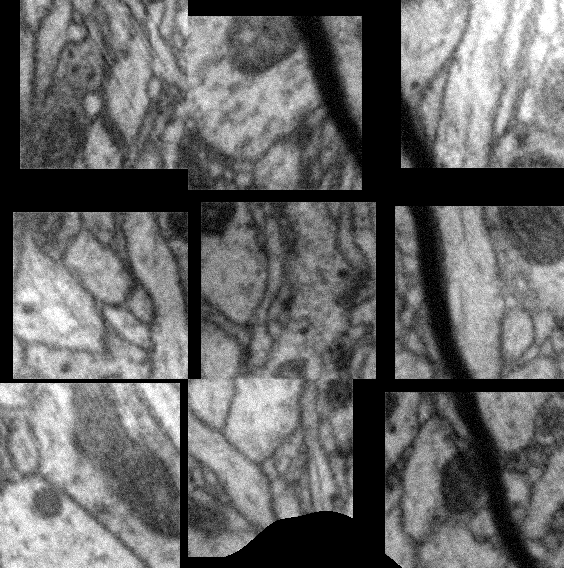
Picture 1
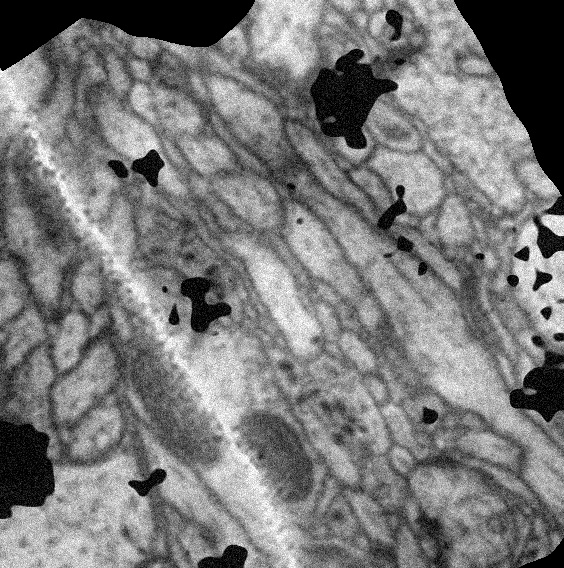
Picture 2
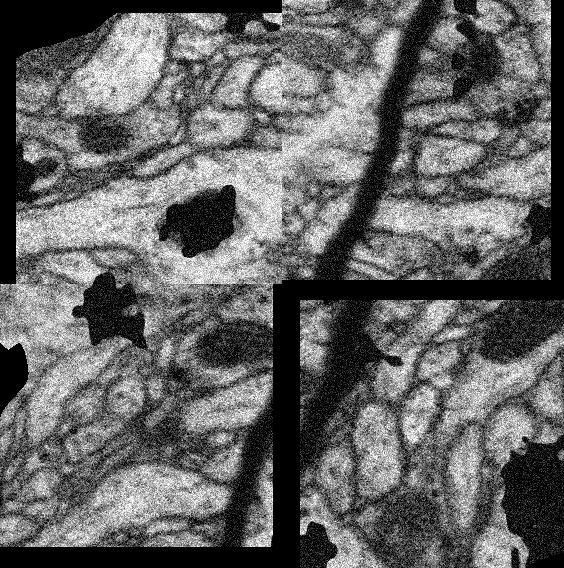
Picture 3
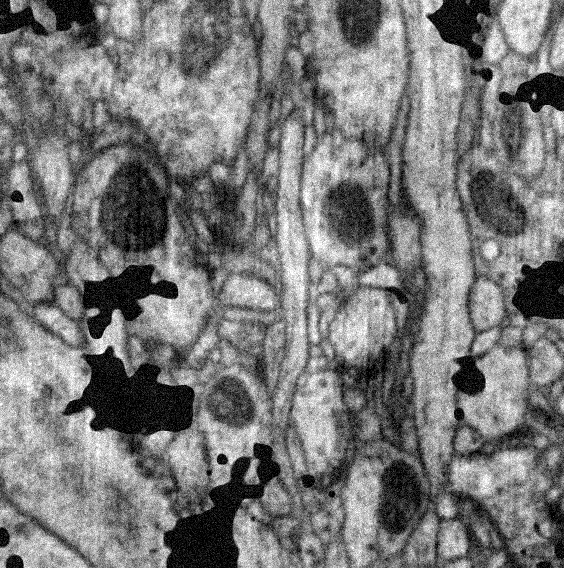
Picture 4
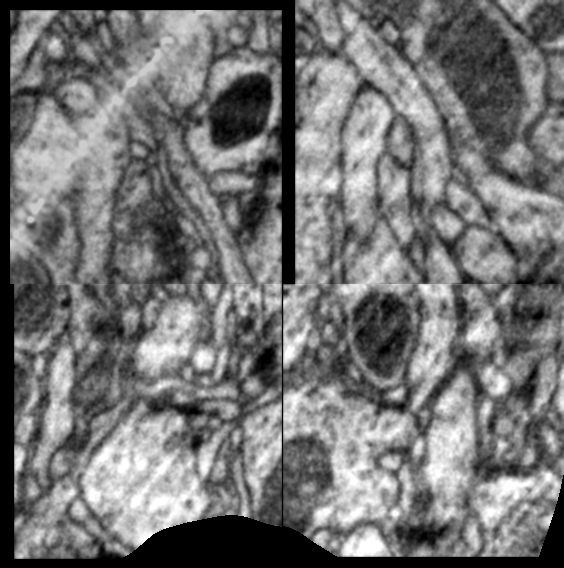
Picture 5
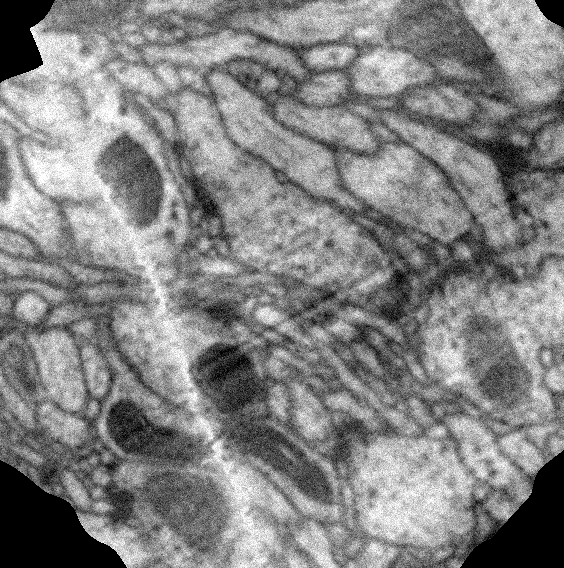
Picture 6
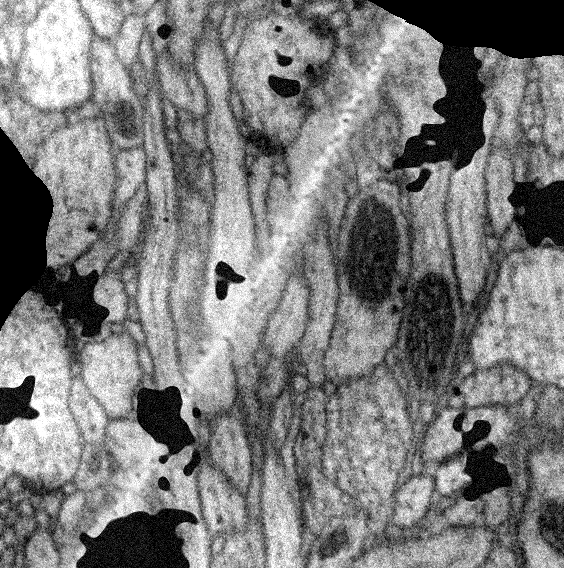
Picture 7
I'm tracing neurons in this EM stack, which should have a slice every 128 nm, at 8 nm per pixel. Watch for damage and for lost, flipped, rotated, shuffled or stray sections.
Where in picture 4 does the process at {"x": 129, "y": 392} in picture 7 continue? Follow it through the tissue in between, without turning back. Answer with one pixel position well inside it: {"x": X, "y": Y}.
{"x": 493, "y": 398}

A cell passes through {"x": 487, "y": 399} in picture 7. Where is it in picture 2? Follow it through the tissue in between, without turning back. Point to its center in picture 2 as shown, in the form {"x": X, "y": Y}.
{"x": 98, "y": 431}

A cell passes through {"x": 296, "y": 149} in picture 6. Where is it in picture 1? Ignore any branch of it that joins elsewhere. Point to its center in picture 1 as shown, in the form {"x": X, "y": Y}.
{"x": 211, "y": 393}

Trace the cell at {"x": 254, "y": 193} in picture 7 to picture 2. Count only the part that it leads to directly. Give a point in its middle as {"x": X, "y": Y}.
{"x": 355, "y": 349}

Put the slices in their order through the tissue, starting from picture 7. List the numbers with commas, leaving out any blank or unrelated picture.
7, 2, 3, 6, 5, 1, 4

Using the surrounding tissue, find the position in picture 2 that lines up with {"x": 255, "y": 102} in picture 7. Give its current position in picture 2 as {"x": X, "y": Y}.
{"x": 466, "y": 489}

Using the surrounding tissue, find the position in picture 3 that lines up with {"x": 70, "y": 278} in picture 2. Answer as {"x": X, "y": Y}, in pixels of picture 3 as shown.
{"x": 464, "y": 358}

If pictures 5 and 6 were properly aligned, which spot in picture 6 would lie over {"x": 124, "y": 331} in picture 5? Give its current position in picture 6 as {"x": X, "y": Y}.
{"x": 260, "y": 413}

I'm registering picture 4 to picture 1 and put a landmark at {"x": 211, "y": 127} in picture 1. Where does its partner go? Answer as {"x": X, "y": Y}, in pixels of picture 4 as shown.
{"x": 162, "y": 139}

